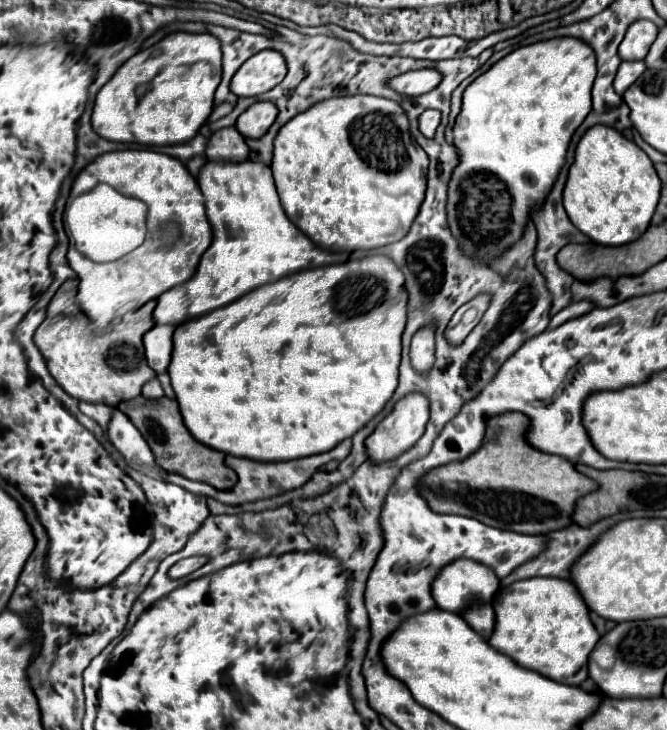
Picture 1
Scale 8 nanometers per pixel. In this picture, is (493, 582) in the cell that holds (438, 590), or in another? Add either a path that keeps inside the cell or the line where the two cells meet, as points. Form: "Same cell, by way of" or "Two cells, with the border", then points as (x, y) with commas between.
Same cell, by way of (452, 588), (461, 578)

